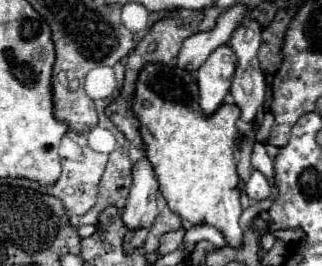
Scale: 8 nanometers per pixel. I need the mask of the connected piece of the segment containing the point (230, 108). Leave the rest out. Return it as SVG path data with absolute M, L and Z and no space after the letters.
M146 63L136 81L132 111L140 127L146 157L154 167L162 197L170 211L192 225L216 227L232 247L242 245L238 217L242 213L240 193L236 189L238 173L234 161L236 121L240 111L234 103L222 103L212 115L206 115L198 101L198 83L194 73L166 63Z

